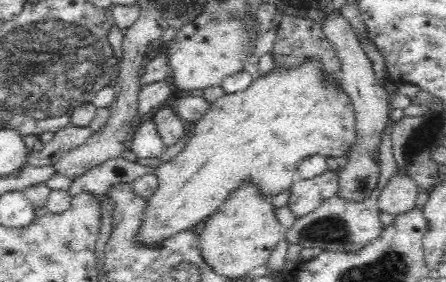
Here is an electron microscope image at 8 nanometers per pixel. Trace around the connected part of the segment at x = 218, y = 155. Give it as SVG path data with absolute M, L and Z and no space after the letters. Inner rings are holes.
M306 58L294 67L273 67L241 92L223 95L210 103L207 114L194 123L190 140L185 149L172 161L159 163L156 174L159 177L157 192L147 198L145 220L141 224L139 243L145 245L160 243L182 230L191 229L194 224L205 220L226 200L231 191L243 180L255 183L261 193L274 196L287 190L299 180L297 166L309 156L343 156L358 142L355 105L345 93L340 81L333 81L319 59Z

